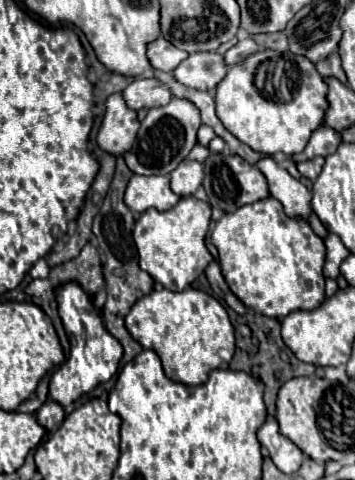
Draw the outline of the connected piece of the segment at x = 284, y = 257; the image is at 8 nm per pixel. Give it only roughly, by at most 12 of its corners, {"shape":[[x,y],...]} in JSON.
{"shape":[[272,195],[210,241],[230,291],[266,317],[324,301],[322,239]]}

